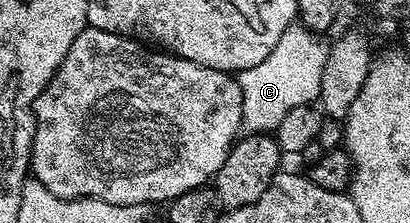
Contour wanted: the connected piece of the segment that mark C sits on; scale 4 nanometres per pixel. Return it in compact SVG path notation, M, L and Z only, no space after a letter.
M293 24L286 32L282 32L282 38L262 60L262 64L254 64L254 68L246 68L239 71L238 81L242 88L242 127L249 134L266 134L274 132L278 124L286 117L290 108L313 105L320 97L322 88L322 70L326 65L329 43L323 42L319 33L307 30L302 24Z

